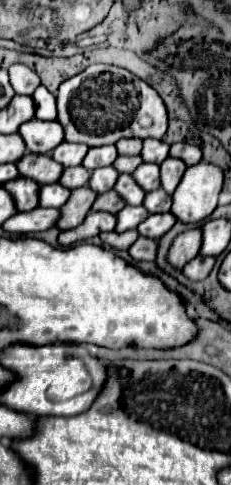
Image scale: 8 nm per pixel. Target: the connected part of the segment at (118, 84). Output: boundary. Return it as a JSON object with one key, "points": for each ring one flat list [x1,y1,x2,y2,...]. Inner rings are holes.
{"points":[[89,65,79,75,63,81,57,91,57,111,59,111,57,121,65,131,65,139,71,143,85,143,87,147,111,145,123,137,161,139,167,131,167,109,157,91,149,87,145,81,141,81,137,75,129,73,127,69,113,65]]}

